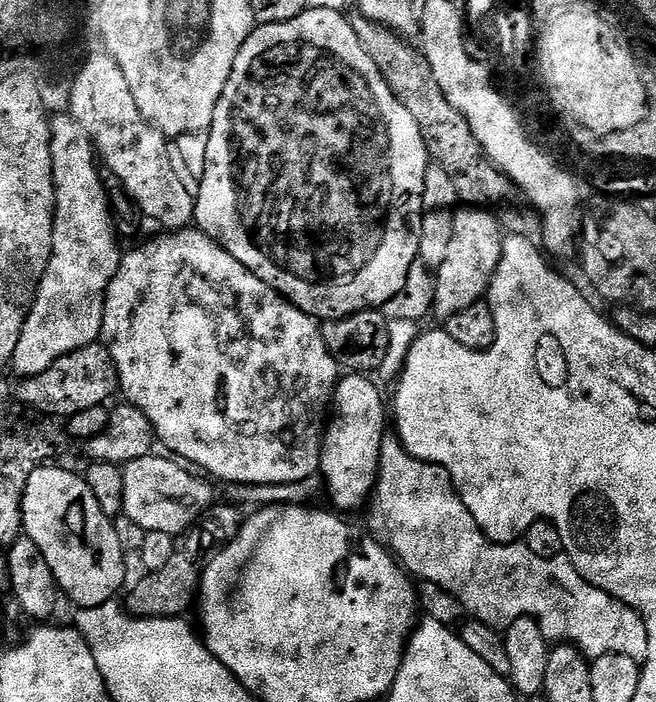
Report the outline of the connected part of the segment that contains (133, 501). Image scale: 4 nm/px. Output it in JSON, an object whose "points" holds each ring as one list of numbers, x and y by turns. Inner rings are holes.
{"points":[[151,455,134,458,122,469,125,482,123,515,132,518,148,534,161,532,171,538,179,537,213,507,215,490,203,484,199,475,187,473,174,462]]}

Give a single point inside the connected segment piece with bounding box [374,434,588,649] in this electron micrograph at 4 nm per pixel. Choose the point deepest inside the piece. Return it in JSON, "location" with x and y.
{"location":[434,537]}

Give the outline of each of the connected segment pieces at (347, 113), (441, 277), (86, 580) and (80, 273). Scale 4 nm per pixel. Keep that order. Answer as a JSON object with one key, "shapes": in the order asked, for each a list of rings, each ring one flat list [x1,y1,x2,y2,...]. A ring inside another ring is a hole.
{"shapes":[[[310,6,286,22,253,27,234,58,230,76,216,103,212,127,207,131,206,170,204,177,198,181,200,193,197,191,194,196,195,227,225,248,231,256,238,258,242,266,262,278,262,282,269,284,294,307,301,308,307,316,320,322,379,309,390,302,390,298,394,298,402,286,406,286,410,266,417,263,420,254,424,213,422,190,430,163,428,147,422,130,418,130,418,122,414,122,410,110,406,110,390,86,386,86,378,66,374,66,374,58,366,54,362,42,358,42,358,34,354,34,351,23,346,16,344,20,344,16,343,11]],[[468,206,463,210,465,212,456,212,454,234,450,237,446,258,434,272,436,293,432,299,432,312,440,322,447,321,452,315,485,299,504,245,501,221,497,217,495,220,491,211,476,206]],[[36,466,31,469,28,481,23,481,22,510,24,512,25,537,28,537,39,548,45,562,54,576,55,585,76,603,77,607,93,608,103,604,106,596,125,587,126,551,120,546,120,541,114,530,113,519,102,511,102,507,91,493,85,477,60,468,64,466]],[[64,114,51,121,52,126,52,169,56,179,56,221,52,257,46,266,46,274,36,291,36,301,28,311,22,326,22,338,18,338,18,350,14,350,11,367,16,368,17,377,27,378,52,367,56,361,79,348,85,348,101,339,102,318,106,290,120,265,121,241,116,225,112,223,112,209,108,207,108,196,100,181,100,168,96,149,90,138,78,126,71,115]]]}

